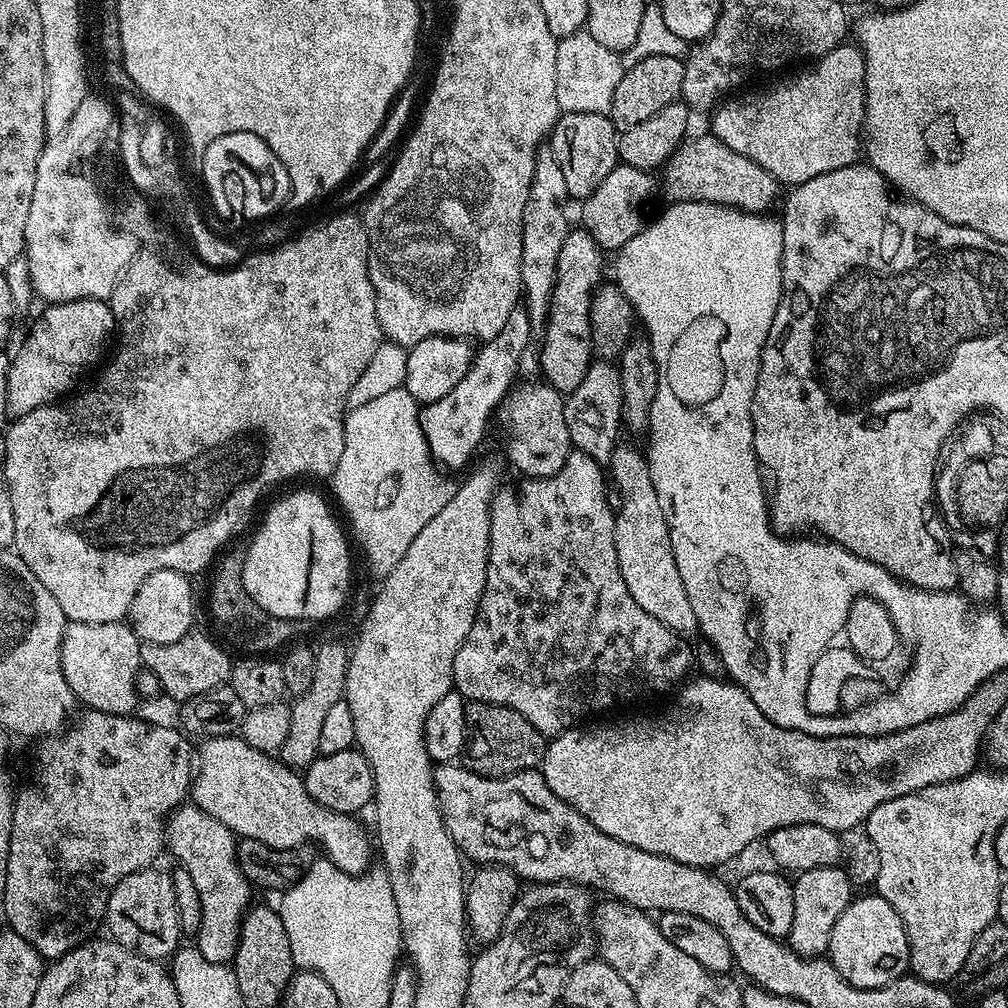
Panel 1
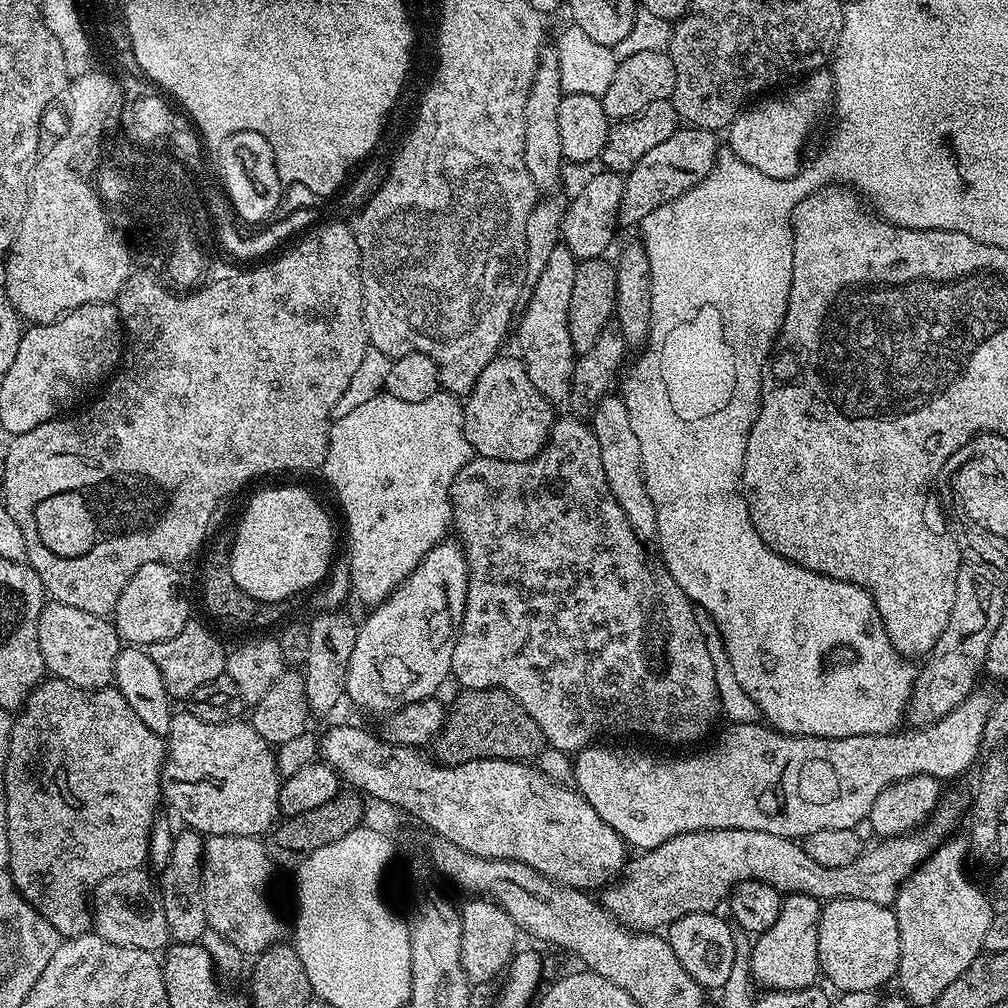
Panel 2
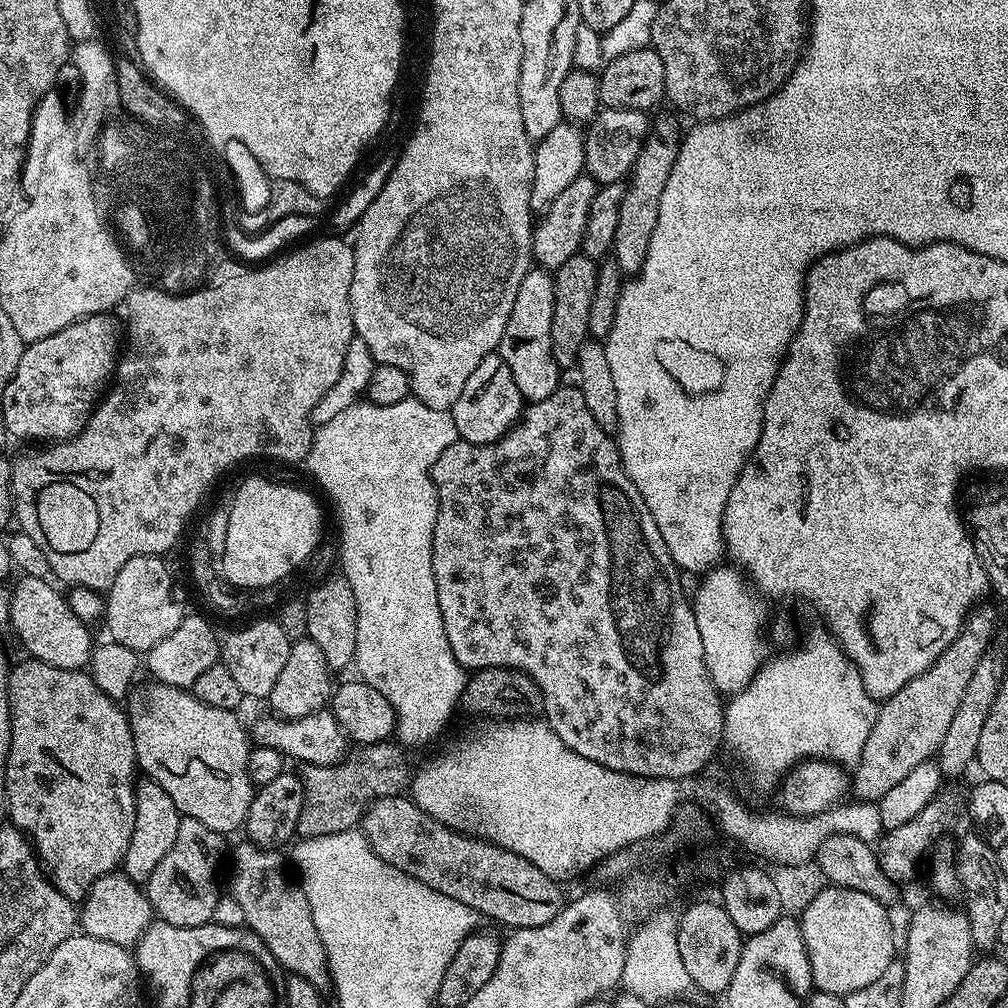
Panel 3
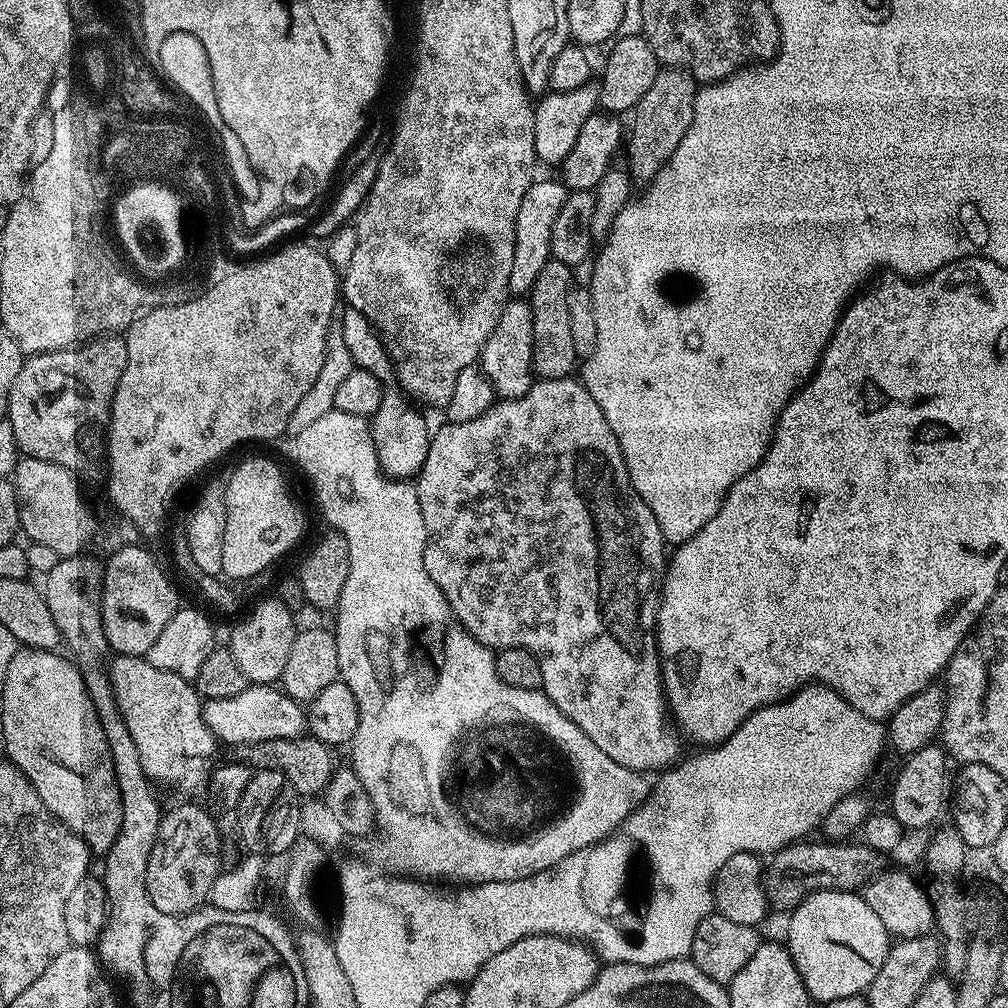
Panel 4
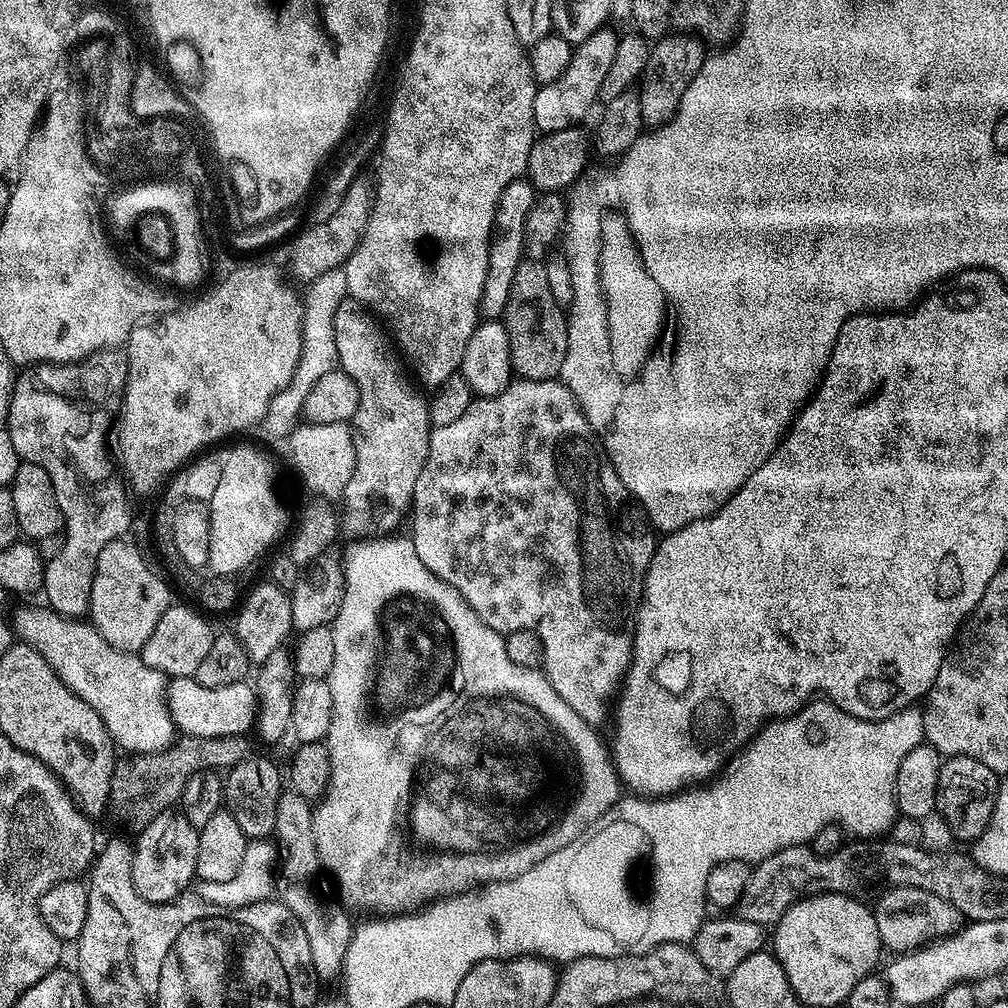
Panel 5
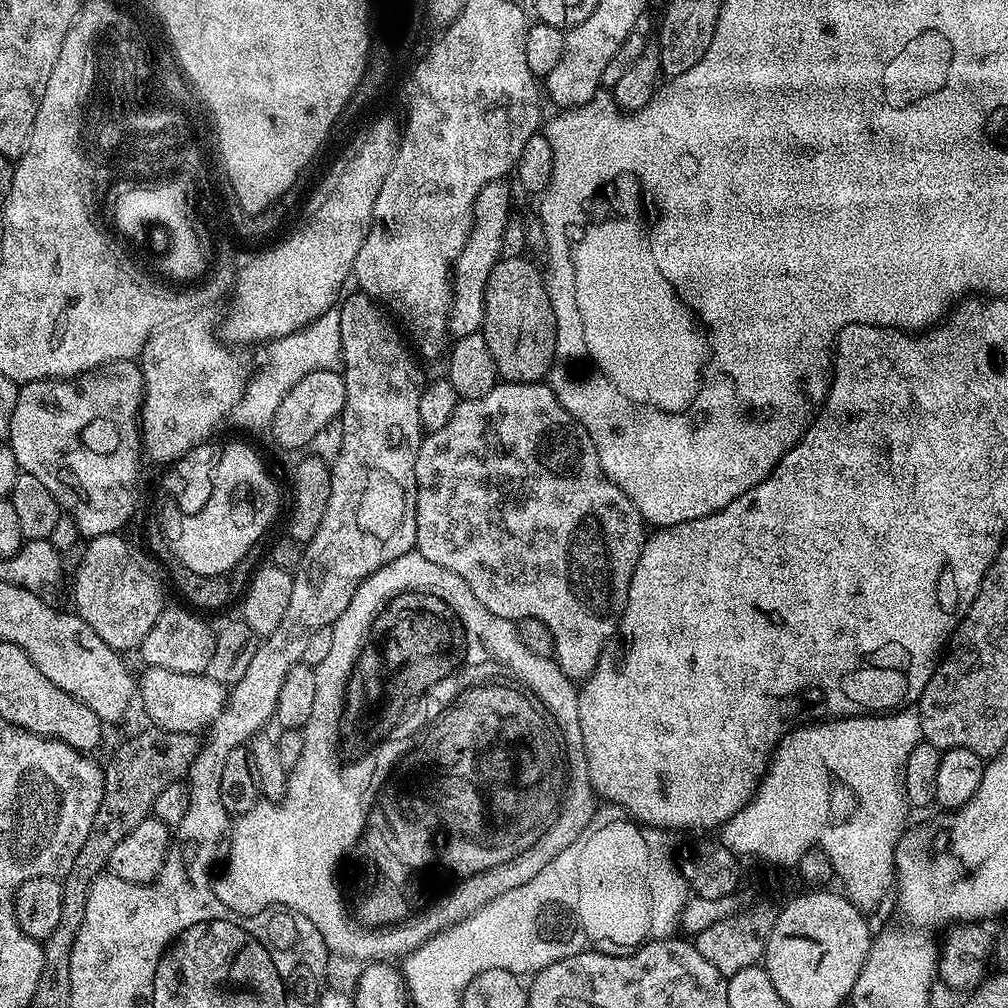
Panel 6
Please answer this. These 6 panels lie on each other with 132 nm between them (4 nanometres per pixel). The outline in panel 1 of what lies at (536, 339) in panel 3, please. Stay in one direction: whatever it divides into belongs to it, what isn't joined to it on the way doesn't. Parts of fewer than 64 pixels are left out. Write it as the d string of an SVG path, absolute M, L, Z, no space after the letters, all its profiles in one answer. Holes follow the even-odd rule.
M583 226L573 227L566 234L566 242L562 242L562 250L558 253L556 281L548 307L548 318L542 329L544 341L538 347L538 359L543 379L562 394L572 392L574 386L586 378L586 370L594 363L592 327L588 315L593 291L605 279L604 260L600 256L603 255L598 242L594 242Z

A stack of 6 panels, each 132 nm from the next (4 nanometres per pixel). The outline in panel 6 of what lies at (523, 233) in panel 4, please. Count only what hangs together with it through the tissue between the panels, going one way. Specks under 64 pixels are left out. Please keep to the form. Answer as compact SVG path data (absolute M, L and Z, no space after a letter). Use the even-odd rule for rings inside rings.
M507 179L486 182L482 190L478 190L478 198L472 207L472 228L468 231L464 245L452 266L450 281L452 284L452 300L448 305L449 337L465 336L480 332L484 326L484 290L490 278L492 267L501 259L500 246L502 230L512 211L514 197L508 189Z

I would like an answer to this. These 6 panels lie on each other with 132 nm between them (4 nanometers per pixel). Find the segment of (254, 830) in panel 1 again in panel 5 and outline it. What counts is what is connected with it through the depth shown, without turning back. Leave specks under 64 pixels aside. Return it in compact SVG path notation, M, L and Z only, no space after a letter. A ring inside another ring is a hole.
M28 604L18 609L10 616L10 627L19 643L38 650L63 684L100 715L117 749L139 754L157 752L172 743L174 725L167 712L166 677L150 670L137 653L110 646L91 623L59 616L47 606Z

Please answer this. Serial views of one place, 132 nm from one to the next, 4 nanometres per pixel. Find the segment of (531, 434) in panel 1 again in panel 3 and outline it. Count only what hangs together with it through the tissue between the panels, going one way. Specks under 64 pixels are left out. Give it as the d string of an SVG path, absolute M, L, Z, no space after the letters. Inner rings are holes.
M493 354L478 362L474 374L466 378L466 387L450 411L459 439L468 444L493 444L516 425L525 407L524 395L518 390L518 385L510 375L510 366L506 366L499 354Z

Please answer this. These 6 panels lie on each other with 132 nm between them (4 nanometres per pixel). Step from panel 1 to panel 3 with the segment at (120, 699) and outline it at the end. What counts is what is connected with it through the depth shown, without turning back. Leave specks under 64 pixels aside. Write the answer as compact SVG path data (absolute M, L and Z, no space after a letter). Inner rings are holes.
M21 575L20 581L11 585L10 591L10 614L8 615L8 624L10 628L16 631L16 636L20 639L20 644L25 648L27 655L34 660L41 660L50 666L58 666L62 670L84 670L87 669L88 659L92 657L94 639L89 625L70 610L65 593L55 583L43 580L42 578L30 578Z

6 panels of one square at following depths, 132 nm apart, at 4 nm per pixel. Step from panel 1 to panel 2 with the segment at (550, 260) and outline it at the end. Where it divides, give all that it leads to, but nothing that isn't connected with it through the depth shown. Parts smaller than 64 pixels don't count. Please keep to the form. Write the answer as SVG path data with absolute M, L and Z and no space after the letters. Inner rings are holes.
M545 47L540 54L540 67L534 74L530 94L526 98L526 170L530 173L530 178L534 178L534 186L538 190L555 189L552 187L560 180L560 167L565 167L566 164L558 134L558 102L562 102L564 93L559 80L558 54L555 47Z

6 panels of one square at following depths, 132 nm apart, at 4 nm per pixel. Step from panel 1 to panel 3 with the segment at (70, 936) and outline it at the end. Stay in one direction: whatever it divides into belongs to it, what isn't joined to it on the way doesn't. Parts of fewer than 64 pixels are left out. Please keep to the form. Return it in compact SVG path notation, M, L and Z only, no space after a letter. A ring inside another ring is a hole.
M24 658L21 664L13 663L8 674L8 713L10 722L8 731L10 743L6 766L2 769L4 776L4 796L8 799L8 812L12 815L11 827L23 832L32 842L41 865L46 869L53 886L66 899L73 902L83 901L84 895L94 886L98 878L117 871L123 865L124 855L130 846L130 838L134 834L134 814L136 813L136 782L138 765L136 763L136 747L132 737L132 721L129 713L120 709L117 701L111 700L92 680L91 675L84 670L62 670L58 666L50 666L41 660Z

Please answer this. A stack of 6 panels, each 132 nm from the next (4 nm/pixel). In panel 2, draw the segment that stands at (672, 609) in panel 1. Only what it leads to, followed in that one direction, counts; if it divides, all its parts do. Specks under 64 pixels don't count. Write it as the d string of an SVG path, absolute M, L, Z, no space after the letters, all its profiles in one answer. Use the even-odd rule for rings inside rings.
M616 394L606 395L593 408L591 416L590 427L595 438L598 439L603 473L606 475L611 493L622 506L627 520L637 535L642 538L653 537L656 533L657 514L650 496L645 492L639 441L634 435L634 430L631 429L630 416L626 411L624 400Z

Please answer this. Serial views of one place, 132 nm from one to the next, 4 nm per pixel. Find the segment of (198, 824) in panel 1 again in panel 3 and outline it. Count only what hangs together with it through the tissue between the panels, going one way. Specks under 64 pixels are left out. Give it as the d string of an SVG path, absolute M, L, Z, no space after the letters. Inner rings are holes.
M251 842L243 843L237 846L236 853L232 856L233 880L230 895L234 898L234 902L238 902L238 907L242 910L244 924L254 934L258 934L262 942L266 942L270 954L274 954L274 958L285 973L306 978L306 982L310 982L318 990L327 989L330 984L330 973L326 946L318 935L318 928L314 926L314 918L310 914L310 902L306 902L303 888L299 883L292 881L291 884L284 877L284 860L280 857L279 851L260 848Z

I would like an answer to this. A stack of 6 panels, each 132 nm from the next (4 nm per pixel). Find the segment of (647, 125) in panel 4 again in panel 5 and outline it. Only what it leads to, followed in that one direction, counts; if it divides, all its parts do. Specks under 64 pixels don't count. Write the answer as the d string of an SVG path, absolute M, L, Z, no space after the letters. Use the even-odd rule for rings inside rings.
M676 30L659 37L651 45L644 74L638 81L642 114L649 125L662 125L676 113L678 102L682 102L682 94L686 94L686 86L690 86L694 74L702 70L706 55L704 47L705 41L700 36L684 30Z

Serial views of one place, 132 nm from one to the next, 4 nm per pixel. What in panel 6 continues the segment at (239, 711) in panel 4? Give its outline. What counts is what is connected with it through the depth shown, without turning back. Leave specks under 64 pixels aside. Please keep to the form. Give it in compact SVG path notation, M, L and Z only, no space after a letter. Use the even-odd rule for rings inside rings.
M145 667L144 673L138 676L138 704L144 707L144 712L149 716L151 723L158 728L165 728L171 732L199 733L199 728L207 729L215 720L221 709L224 708L226 699L225 685L214 682L207 674L174 674L174 670Z

